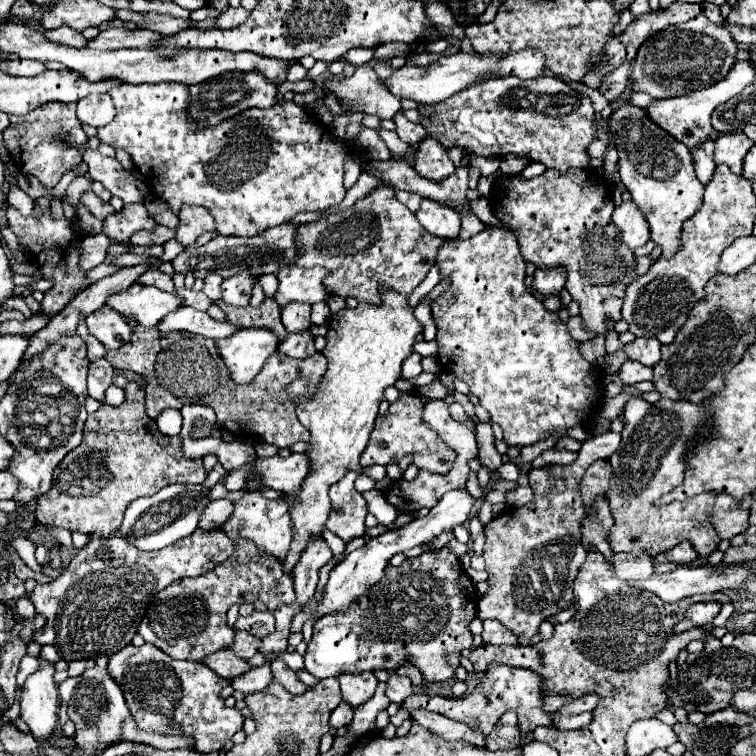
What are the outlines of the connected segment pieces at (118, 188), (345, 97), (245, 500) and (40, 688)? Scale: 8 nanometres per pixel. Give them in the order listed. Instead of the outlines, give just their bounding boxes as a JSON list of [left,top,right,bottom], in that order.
[[80,146,142,202],[326,64,402,118],[222,490,292,562],[20,660,58,742]]

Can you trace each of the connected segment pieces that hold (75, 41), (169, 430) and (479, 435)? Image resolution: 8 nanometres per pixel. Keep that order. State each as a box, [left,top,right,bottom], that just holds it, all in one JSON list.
[[44,26,88,48],[155,409,182,436],[476,422,502,470]]

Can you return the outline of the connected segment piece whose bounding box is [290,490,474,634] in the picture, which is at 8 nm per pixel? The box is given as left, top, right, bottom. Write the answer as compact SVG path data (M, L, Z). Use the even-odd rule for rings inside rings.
M452 490L452 492L446 492L442 496L442 500L428 512L426 518L414 518L410 524L398 528L398 530L390 530L390 532L384 532L376 538L370 538L364 546L352 550L344 562L340 562L338 566L332 568L330 572L330 578L328 578L328 584L326 584L326 590L324 590L324 596L318 604L318 608L314 612L298 612L292 622L290 622L290 634L294 632L302 632L302 626L308 622L308 620L316 620L320 616L326 616L326 614L332 614L332 612L340 612L344 608L348 608L352 604L352 600L356 600L358 596L364 596L364 592L368 592L368 588L372 588L376 582L380 582L384 578L384 570L388 568L388 562L394 554L398 552L406 552L418 544L424 544L424 542L430 542L432 538L444 534L444 532L452 532L458 524L464 524L468 520L468 512L472 510L472 496L466 492L466 490Z

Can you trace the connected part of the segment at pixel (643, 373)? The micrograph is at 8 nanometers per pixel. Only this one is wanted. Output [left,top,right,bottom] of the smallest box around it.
[620,360,652,384]

